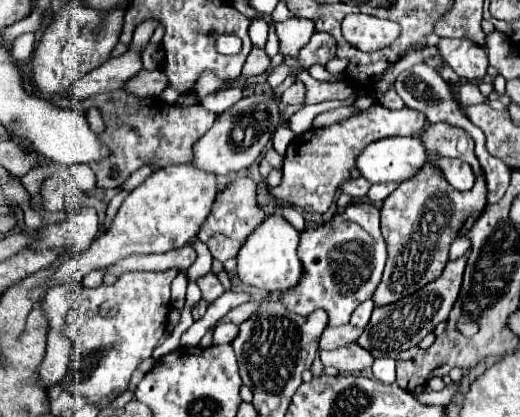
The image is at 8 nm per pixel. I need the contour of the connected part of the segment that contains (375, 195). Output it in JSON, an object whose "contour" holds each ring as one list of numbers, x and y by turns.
{"contour":[[380,183,380,185,372,185,368,191,368,201,370,203,382,203,392,191,396,189,396,183]]}

